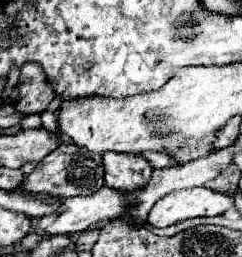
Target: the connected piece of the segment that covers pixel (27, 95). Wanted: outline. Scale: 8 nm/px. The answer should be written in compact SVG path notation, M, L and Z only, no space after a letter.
M26 62L20 70L20 100L16 108L26 114L40 114L48 108L50 100L54 98L54 90L42 72L42 66L36 62Z

